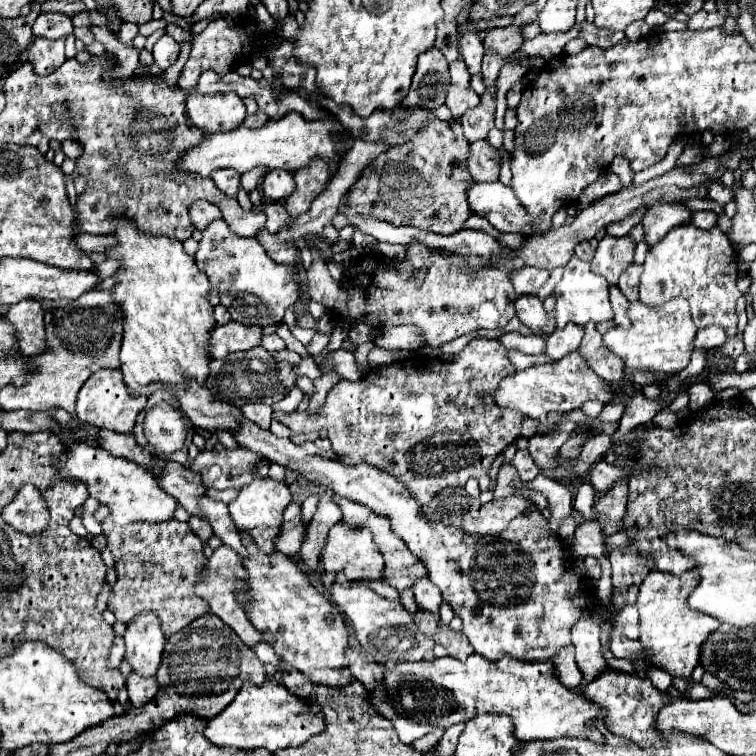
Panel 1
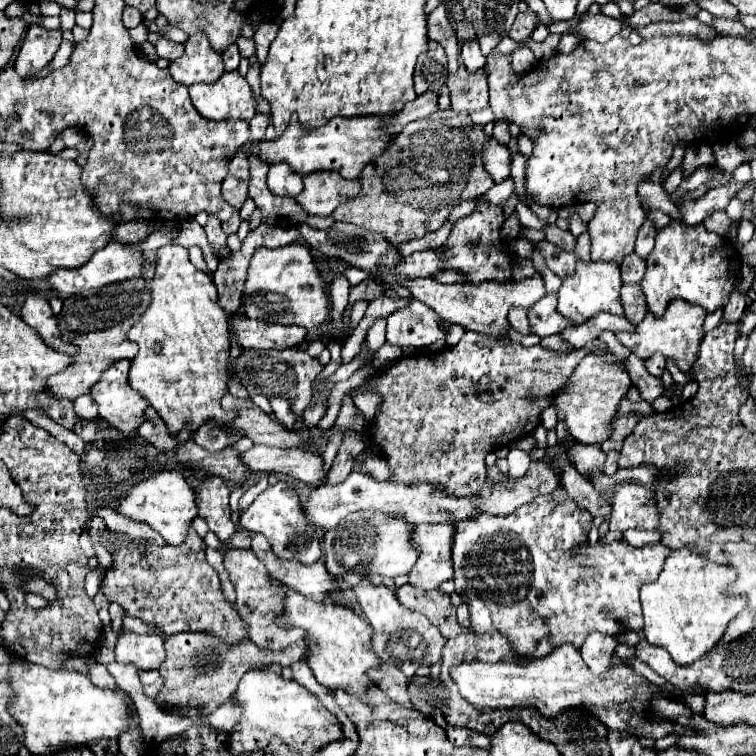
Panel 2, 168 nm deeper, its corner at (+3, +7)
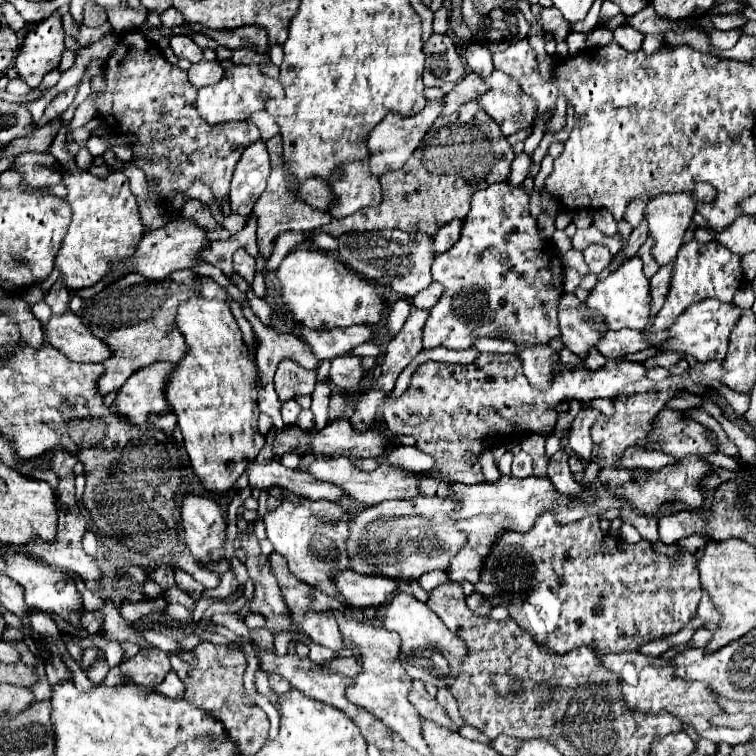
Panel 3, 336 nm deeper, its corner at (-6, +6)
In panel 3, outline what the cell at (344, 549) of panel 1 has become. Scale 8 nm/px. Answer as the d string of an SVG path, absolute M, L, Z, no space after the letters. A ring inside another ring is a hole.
M414 496L410 500L380 502L362 510L350 520L350 536L346 542L350 568L392 580L418 580L424 572L448 568L450 556L466 542L466 534L446 518L452 508L454 502L448 498Z

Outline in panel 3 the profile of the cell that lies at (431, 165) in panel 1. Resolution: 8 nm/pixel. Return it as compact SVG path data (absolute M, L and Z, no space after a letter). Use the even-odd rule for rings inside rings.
M472 102L472 126L468 130L466 126L456 126L456 120L450 122L446 118L434 124L422 142L424 144L418 146L404 168L380 176L384 196L380 206L364 208L362 212L356 212L348 218L334 218L320 230L334 238L348 230L384 228L434 236L452 218L466 218L466 212L470 210L470 196L476 190L504 182L510 174L510 160L514 158L512 146L500 132L498 124L486 116L486 112L482 112L476 102Z

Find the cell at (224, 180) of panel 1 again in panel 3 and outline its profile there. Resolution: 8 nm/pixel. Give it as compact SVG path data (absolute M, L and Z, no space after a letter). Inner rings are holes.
M264 140L246 146L232 178L230 206L234 214L248 218L258 196L266 190L266 178L270 174L270 158Z

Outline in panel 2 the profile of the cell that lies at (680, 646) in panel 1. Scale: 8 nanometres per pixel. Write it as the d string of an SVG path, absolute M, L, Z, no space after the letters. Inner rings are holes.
M687 547L673 551L657 581L641 587L645 639L651 645L669 651L677 665L689 665L701 659L701 655L721 641L729 621L747 607L747 599L743 595L729 597L729 585L735 577L737 575L731 567L713 563L695 549Z

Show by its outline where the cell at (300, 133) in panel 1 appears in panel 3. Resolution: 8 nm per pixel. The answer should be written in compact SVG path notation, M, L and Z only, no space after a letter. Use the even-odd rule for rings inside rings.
M428 102L422 112L414 114L414 116L398 116L398 114L388 114L366 138L366 146L368 146L368 166L370 172L374 176L380 176L384 172L390 170L398 170L406 164L406 160L412 156L412 152L418 148L420 140L424 138L424 134L430 130L430 126L434 124L434 120L440 116L442 110L442 102Z

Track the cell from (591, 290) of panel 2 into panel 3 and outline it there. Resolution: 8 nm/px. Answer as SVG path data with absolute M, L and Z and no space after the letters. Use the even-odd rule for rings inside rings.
M638 256L626 260L616 272L612 272L606 280L598 282L588 298L586 298L586 306L590 310L596 310L604 316L606 324L610 326L610 330L618 330L618 328L632 328L632 330L644 330L646 320L650 316L650 286L648 286L648 278L642 272L642 260Z

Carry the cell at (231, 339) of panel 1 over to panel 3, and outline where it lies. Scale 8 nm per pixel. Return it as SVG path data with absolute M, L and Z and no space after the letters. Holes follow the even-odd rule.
M290 324L290 330L308 344L318 360L334 360L348 354L354 346L372 340L372 328L366 324L350 328L332 328L330 332L314 332L302 324Z

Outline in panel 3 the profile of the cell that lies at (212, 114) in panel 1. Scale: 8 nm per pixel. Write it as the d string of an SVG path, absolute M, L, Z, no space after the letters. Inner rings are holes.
M256 64L254 66L232 66L226 70L224 78L218 84L198 90L196 108L198 108L198 114L212 126L226 124L226 122L244 122L250 118L252 112L264 110L266 100L278 96L280 92L282 90L280 90L278 80L260 76L260 70Z

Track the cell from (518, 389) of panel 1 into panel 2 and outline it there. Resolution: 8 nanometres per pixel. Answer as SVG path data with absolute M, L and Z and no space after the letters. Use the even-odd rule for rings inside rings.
M587 355L581 365L575 369L567 389L553 399L553 405L559 409L559 419L565 419L567 431L583 445L601 445L611 435L613 417L617 415L619 403L627 397L629 389L635 387L629 371L619 361L607 361L601 355Z

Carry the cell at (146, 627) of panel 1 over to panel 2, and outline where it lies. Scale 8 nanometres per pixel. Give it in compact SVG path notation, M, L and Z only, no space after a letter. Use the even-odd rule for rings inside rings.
M125 631L115 647L117 663L131 663L143 671L159 669L163 659L165 659L163 639L157 635L137 635Z

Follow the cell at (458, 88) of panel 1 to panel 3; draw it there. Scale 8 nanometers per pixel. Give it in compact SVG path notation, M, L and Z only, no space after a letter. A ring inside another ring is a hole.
M496 70L486 78L486 84L488 90L478 94L474 102L478 102L478 106L500 126L504 136L532 126L536 104L528 96L522 96L518 82Z

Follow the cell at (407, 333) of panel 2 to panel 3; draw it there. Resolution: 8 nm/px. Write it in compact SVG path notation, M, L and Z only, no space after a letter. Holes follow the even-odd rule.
M508 182L494 184L472 196L472 208L462 224L460 240L446 252L434 256L432 280L444 286L444 294L424 324L422 346L444 346L450 350L466 350L478 336L506 336L516 344L546 344L558 336L558 296L562 290L560 252L552 240L544 240L536 232L536 220L530 216L528 194L522 186Z

